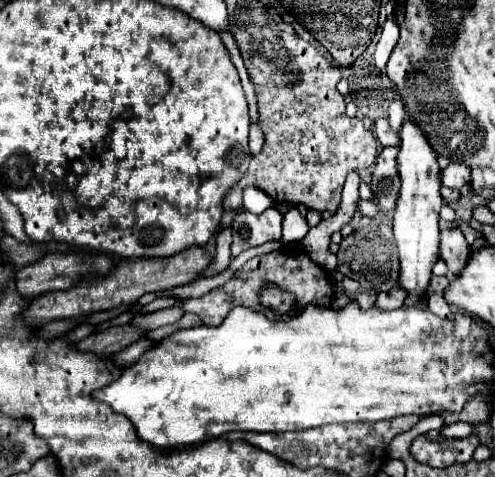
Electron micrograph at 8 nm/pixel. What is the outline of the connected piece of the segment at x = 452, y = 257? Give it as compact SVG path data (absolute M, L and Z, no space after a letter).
M459 228L441 232L441 258L449 266L451 276L459 276L469 260L469 244Z

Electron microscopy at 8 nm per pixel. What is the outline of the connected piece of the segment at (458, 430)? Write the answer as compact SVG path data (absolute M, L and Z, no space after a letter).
M455 422L455 424L449 424L449 426L445 426L443 428L443 436L447 436L447 438L467 438L467 436L471 436L471 434L475 434L475 424L471 424L471 422Z

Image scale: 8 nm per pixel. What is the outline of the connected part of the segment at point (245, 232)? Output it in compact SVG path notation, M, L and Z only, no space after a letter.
M269 208L263 214L251 214L247 210L237 212L237 216L231 222L233 230L233 244L231 244L231 256L235 258L239 252L261 246L269 240L281 238L281 224L283 214L277 208Z

